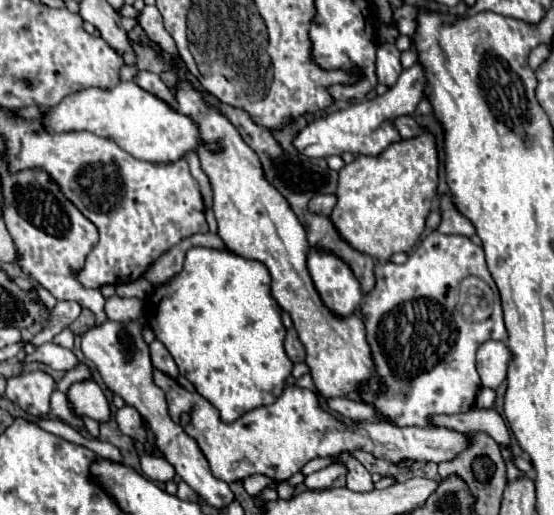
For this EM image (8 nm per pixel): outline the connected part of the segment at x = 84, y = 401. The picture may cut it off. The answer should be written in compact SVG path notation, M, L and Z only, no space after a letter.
M94 380L76 382L68 392L68 400L74 404L78 416L90 416L96 422L104 422L110 416L110 404L102 386Z

